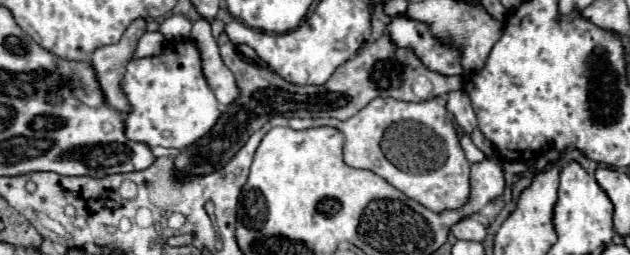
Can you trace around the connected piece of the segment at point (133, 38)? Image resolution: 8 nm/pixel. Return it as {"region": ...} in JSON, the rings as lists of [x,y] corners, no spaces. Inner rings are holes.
{"region":[[[134,20],[118,44],[102,46],[90,58],[90,64],[96,72],[96,80],[106,96],[106,104],[112,106],[114,110],[120,110],[120,112],[130,110],[118,84],[120,84],[124,68],[144,32],[146,32],[146,20]]]}

